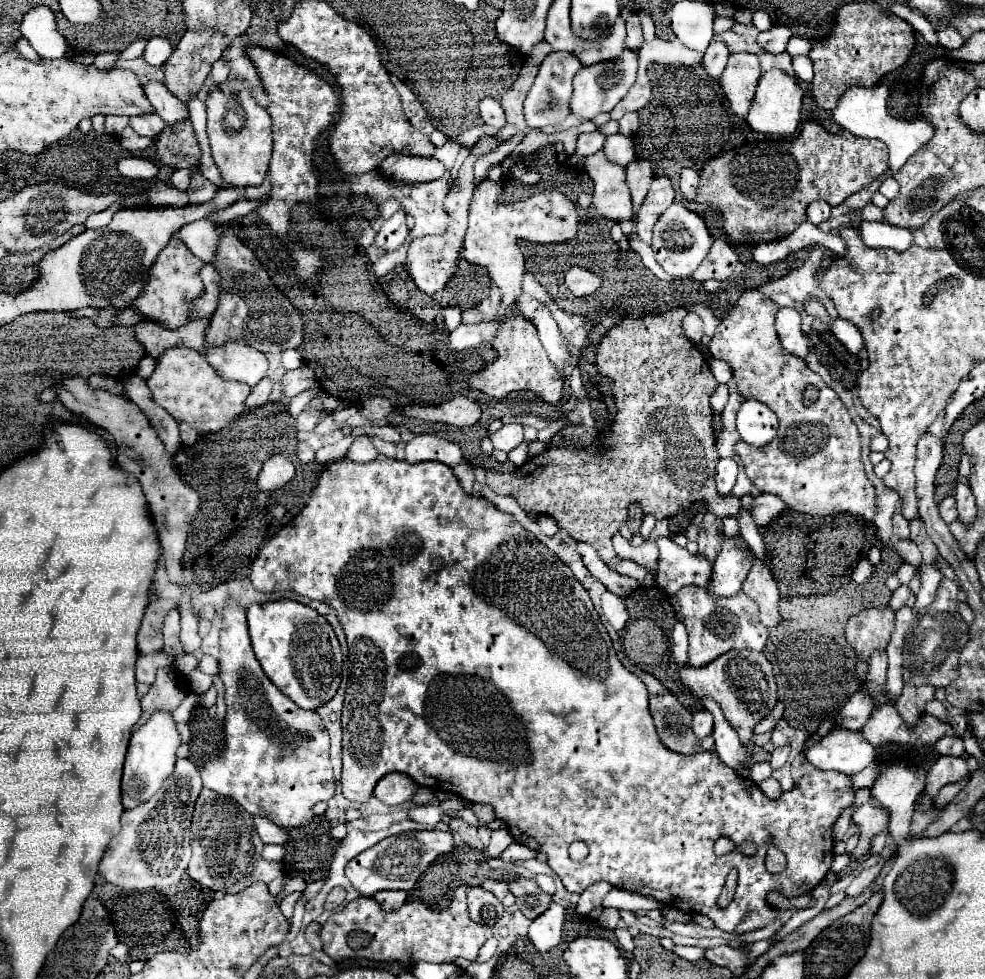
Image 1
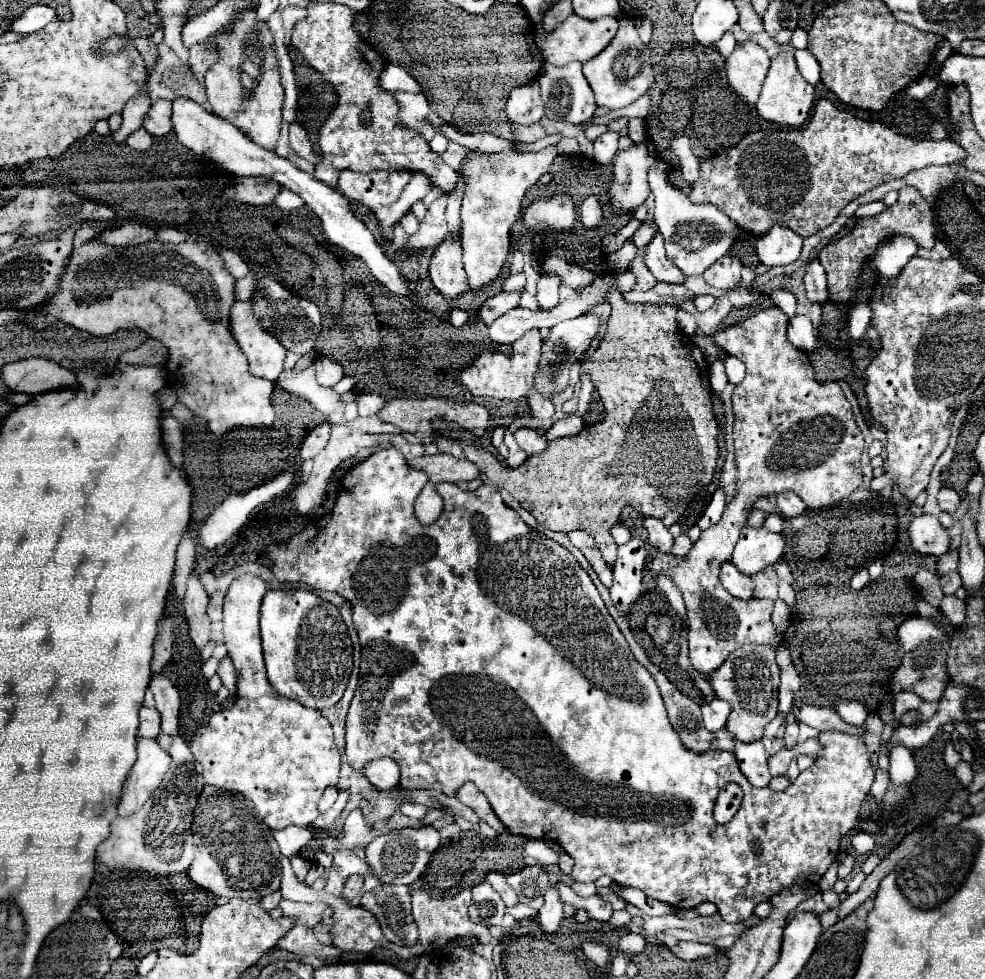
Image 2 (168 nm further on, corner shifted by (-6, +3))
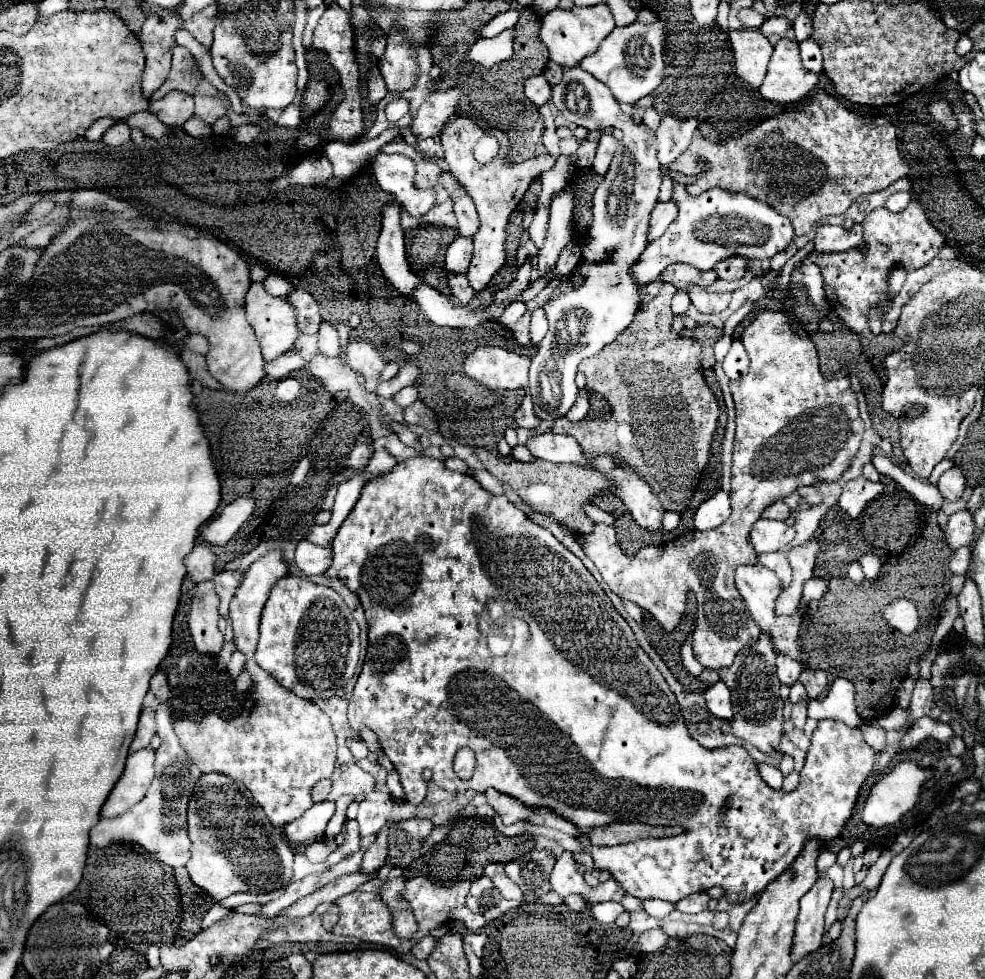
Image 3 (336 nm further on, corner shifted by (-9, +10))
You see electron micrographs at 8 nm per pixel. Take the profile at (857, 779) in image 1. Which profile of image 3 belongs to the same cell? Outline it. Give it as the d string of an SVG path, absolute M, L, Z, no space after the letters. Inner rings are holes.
M862 721L858 725L866 737L866 743L870 743L876 751L882 751L886 747L886 731L884 729L870 729L870 721Z

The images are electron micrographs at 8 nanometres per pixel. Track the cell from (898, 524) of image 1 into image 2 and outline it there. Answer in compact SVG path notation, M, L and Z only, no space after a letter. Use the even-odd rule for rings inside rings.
M929 514L913 518L909 526L909 536L913 548L921 554L943 556L951 548L951 536L947 534L947 528L943 528L939 520Z

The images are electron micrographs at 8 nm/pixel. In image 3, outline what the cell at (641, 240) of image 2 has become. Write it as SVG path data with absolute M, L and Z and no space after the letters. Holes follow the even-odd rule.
M668 201L668 203L656 203L656 207L654 207L652 215L650 215L648 241L658 239L666 231L666 227L674 221L676 213L678 213L678 207L672 201Z

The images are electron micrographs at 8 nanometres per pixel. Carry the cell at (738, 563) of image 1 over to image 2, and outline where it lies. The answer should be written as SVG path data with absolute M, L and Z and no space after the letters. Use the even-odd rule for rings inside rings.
M743 528L733 550L733 564L747 576L775 564L785 550L785 536L767 528Z

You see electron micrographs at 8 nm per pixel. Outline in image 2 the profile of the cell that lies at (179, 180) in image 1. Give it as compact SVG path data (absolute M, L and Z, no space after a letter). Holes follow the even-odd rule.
M177 98L173 102L173 128L175 128L175 134L177 134L177 138L183 146L193 150L199 158L209 158L211 162L221 166L225 172L235 174L235 176L271 178L271 180L279 182L281 186L285 186L287 190L299 194L313 208L313 212L319 216L321 228L323 228L323 232L331 244L337 244L337 246L345 248L347 252L359 256L369 266L371 274L383 286L387 286L395 296L399 296L399 298L409 298L411 296L407 280L401 278L401 274L399 274L397 266L393 264L393 260L389 260L383 254L383 250L377 244L371 230L361 220L357 220L353 216L353 212L349 208L349 200L341 192L317 182L311 174L305 174L293 162L289 162L287 158L277 156L273 150L265 150L265 148L257 146L245 134L241 134L231 122L209 114L203 106L199 106L193 100Z

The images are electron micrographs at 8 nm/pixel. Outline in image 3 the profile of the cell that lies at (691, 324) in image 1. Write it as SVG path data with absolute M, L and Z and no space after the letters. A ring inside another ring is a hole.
M678 291L678 293L674 295L674 299L672 299L672 311L674 311L674 313L684 313L684 311L688 309L688 305L690 305L688 293L686 293L686 291Z

